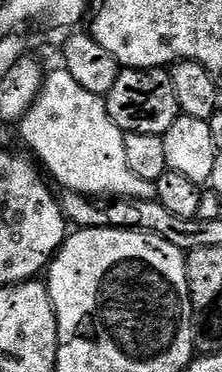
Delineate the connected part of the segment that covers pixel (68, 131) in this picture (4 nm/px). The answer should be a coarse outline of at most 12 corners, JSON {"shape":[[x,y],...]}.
{"shape":[[63,69],[19,120],[65,191],[156,199],[105,100]]}

